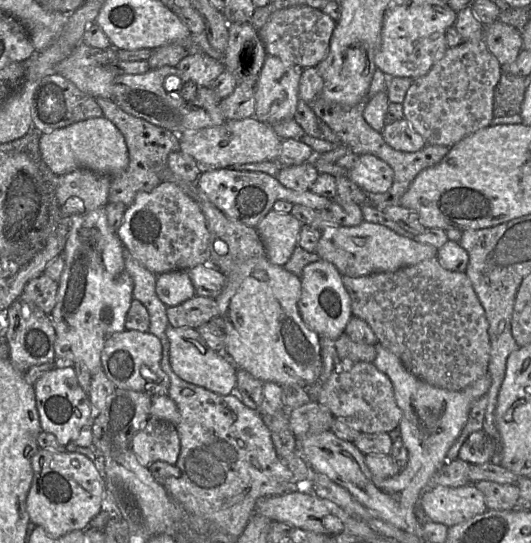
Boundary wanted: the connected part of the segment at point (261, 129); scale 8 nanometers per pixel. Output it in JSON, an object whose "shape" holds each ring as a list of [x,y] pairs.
{"shape":[[[254,117],[227,120],[220,126],[212,126],[179,136],[179,149],[194,158],[203,170],[229,168],[235,164],[276,161],[280,153],[281,139],[273,126]]]}

